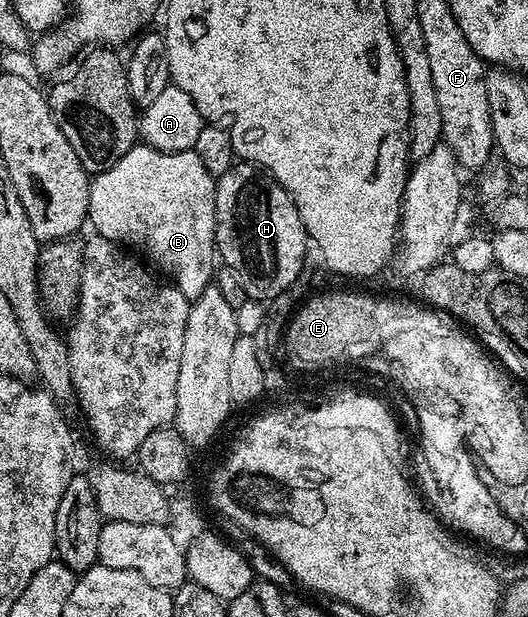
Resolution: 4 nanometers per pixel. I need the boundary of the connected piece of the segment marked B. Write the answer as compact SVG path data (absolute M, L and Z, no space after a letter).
M142 142L137 143L129 152L122 154L120 160L114 161L104 172L95 173L95 175L91 177L88 186L88 214L86 220L90 228L92 224L91 231L95 233L95 235L111 240L113 244L123 246L133 253L141 252L141 254L136 254L143 257L153 269L161 268L161 270L165 272L163 275L171 281L174 287L183 294L189 302L195 300L205 288L209 287L210 272L208 276L208 267L212 264L212 256L214 260L214 249L216 247L216 180L204 169L196 152L191 150L186 152L158 152Z

